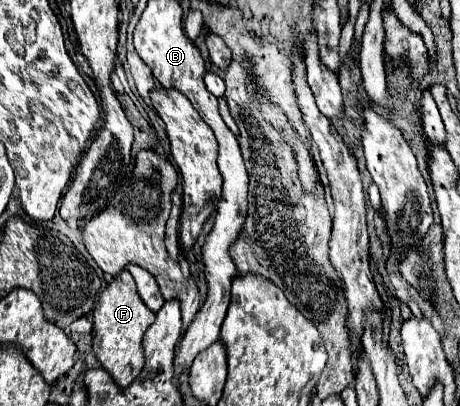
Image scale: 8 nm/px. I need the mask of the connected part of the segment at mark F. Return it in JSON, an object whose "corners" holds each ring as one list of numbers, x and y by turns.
{"corners":[[126,269,120,271,114,277,114,281,102,291,92,311,92,317,94,317,92,343,98,361,120,387,128,387,144,367,142,335,154,323,154,313,142,303,140,295,136,293,136,283,132,281,132,275]]}

